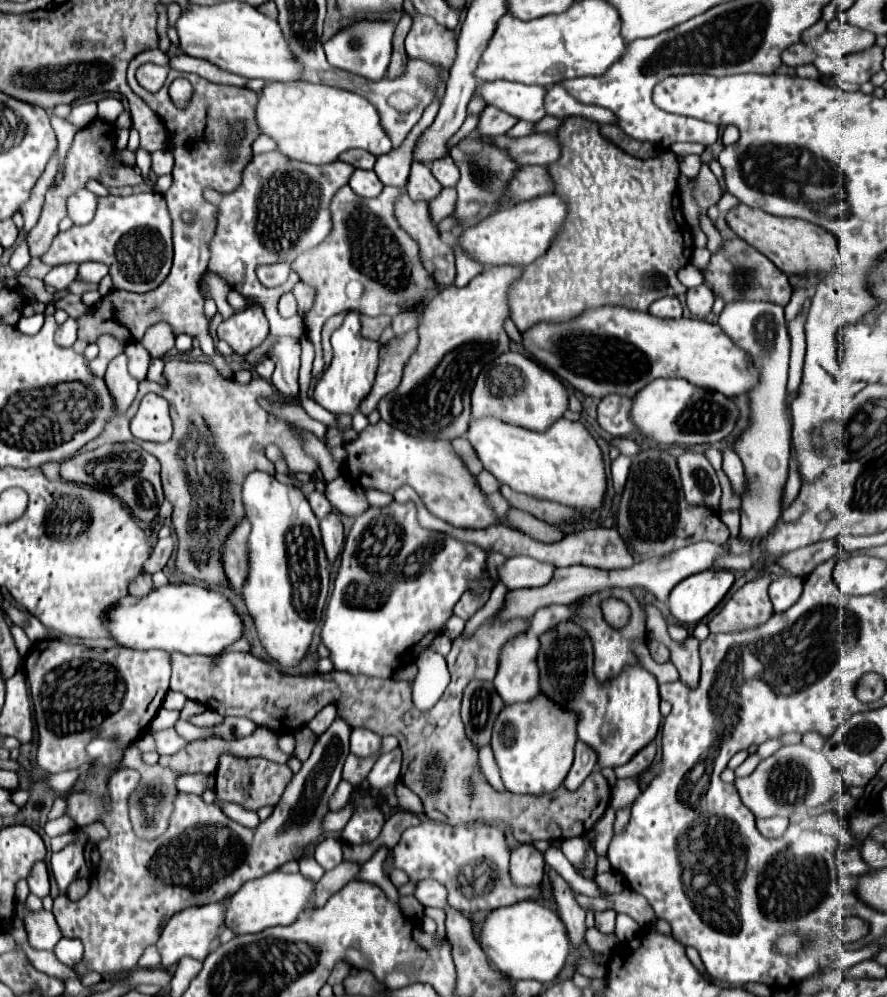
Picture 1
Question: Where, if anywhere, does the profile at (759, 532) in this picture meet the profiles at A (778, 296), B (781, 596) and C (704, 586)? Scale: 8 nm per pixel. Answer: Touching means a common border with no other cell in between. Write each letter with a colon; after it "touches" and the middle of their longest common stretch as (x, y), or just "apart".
A: touches (757, 299)
B: apart
C: apart

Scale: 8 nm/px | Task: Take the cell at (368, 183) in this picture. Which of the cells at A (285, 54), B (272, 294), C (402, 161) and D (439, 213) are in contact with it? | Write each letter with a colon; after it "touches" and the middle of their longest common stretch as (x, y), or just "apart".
A: apart
B: touches (350, 176)
C: touches (378, 177)
D: apart

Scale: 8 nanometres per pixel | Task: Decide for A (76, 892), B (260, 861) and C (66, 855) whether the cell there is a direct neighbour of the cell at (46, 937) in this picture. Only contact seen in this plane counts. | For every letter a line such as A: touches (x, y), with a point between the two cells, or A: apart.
A: apart
B: touches (57, 923)
C: apart

